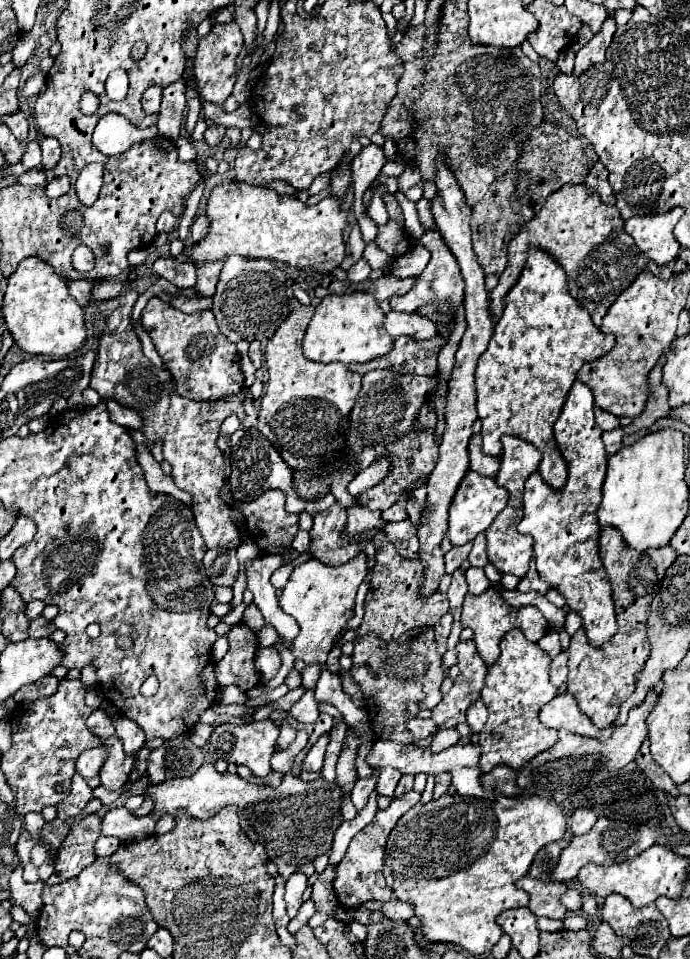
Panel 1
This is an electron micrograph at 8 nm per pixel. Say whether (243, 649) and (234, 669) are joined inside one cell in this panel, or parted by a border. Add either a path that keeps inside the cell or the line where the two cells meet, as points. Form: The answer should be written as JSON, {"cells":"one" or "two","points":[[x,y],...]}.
{"cells":"one","points":[[235,659]]}

